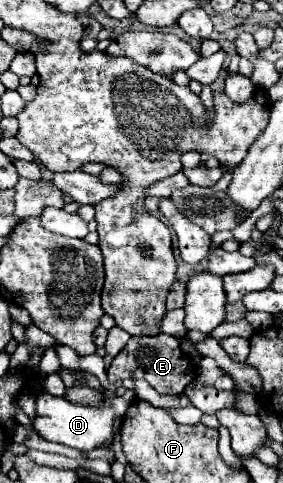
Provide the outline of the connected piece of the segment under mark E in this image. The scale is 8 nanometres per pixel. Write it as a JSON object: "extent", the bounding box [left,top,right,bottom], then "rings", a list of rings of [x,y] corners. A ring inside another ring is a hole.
{"extent":[108,334,196,394],"rings":[[[168,334],[156,336],[132,336],[128,344],[114,356],[108,368],[108,380],[114,384],[118,380],[146,380],[158,394],[182,394],[184,388],[196,378],[194,362],[180,350],[180,340]]]}

